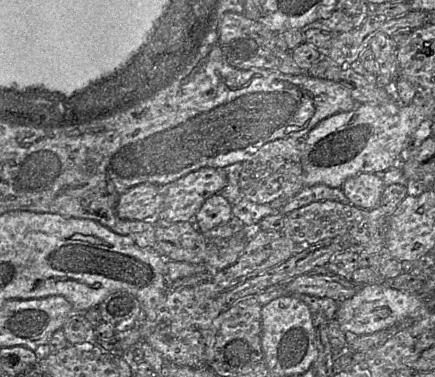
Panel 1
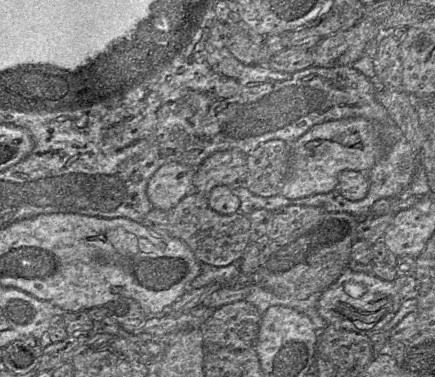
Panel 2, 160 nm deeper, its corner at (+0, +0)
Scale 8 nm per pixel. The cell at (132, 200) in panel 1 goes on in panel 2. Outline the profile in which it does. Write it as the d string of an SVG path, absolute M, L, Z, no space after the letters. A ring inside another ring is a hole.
M177 162L161 166L149 179L147 197L153 208L168 212L193 190L196 168Z

